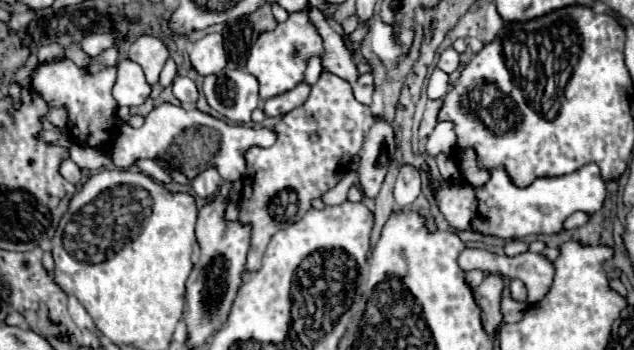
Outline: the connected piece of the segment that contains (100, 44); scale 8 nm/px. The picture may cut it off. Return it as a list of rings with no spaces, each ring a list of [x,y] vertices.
[[[115,30],[103,32],[103,34],[95,32],[95,34],[85,36],[85,40],[81,40],[81,48],[83,48],[83,52],[89,54],[89,56],[99,56],[103,50],[107,50],[107,48],[111,48],[111,46],[115,44],[117,36],[119,36],[119,34],[117,34]]]

